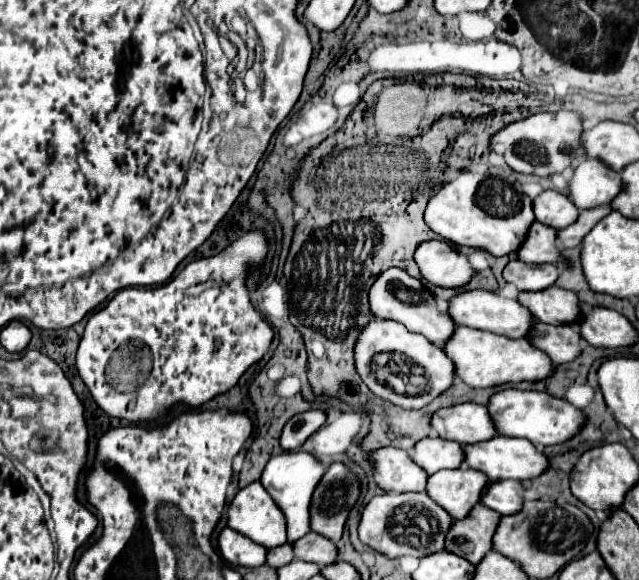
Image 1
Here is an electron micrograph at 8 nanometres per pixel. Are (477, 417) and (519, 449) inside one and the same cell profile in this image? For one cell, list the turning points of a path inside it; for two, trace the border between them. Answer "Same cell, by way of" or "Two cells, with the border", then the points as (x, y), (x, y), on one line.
Two cells, with the border (464, 445), (476, 444), (477, 442), (486, 442), (491, 438), (496, 438), (498, 435)

